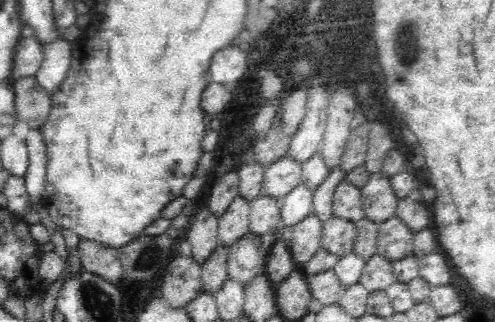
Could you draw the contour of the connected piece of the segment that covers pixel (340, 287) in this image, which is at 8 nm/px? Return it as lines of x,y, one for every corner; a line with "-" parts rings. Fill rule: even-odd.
334,269
325,270
317,275
306,275
311,298
323,306
339,305
346,287
340,282

